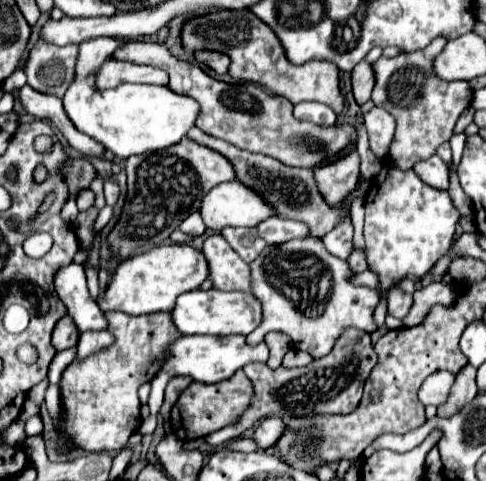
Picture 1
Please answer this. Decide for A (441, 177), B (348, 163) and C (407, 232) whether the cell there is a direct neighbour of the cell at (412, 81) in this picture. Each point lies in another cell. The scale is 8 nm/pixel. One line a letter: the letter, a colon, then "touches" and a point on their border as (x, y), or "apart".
A: touches (422, 159)
B: apart
C: touches (399, 168)

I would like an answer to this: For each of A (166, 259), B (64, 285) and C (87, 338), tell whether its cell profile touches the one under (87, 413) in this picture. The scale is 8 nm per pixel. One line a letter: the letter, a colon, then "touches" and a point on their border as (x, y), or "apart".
A: touches (136, 315)
B: touches (105, 319)
C: touches (100, 349)

